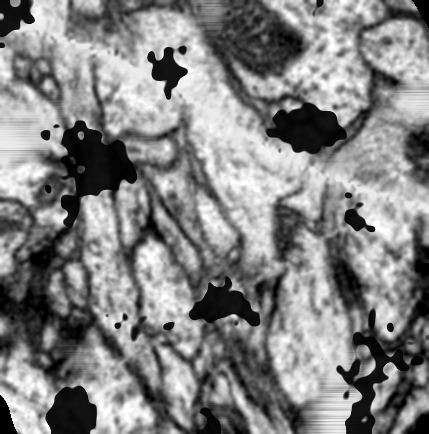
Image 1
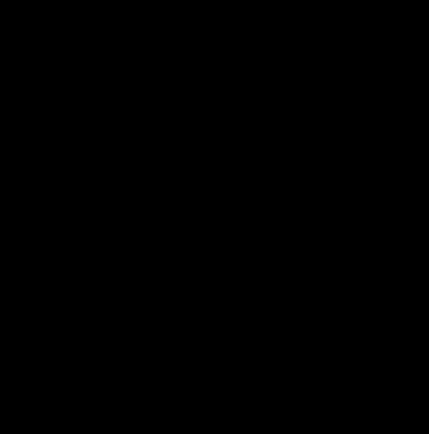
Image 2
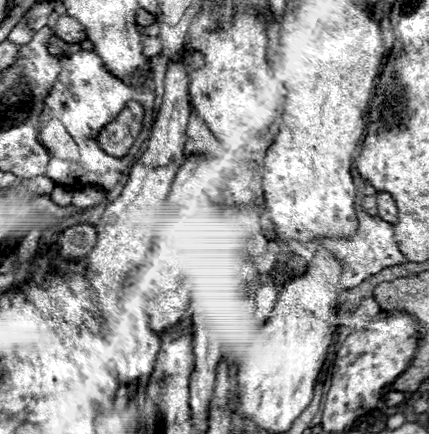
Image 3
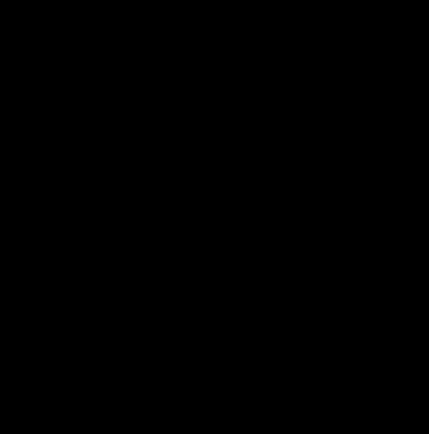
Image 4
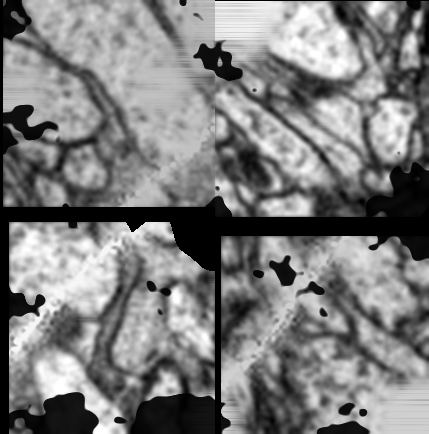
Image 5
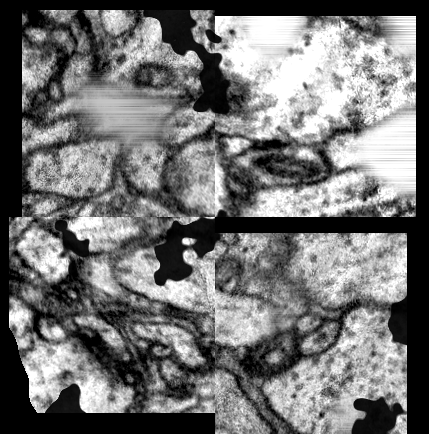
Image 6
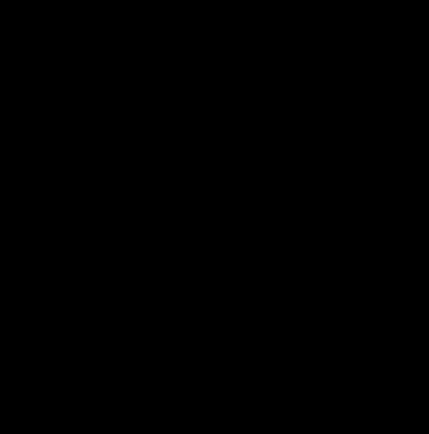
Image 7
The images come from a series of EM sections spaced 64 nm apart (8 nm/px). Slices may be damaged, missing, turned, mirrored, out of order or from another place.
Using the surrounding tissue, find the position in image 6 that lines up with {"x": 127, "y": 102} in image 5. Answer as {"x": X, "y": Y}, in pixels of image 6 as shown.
{"x": 355, "y": 241}

